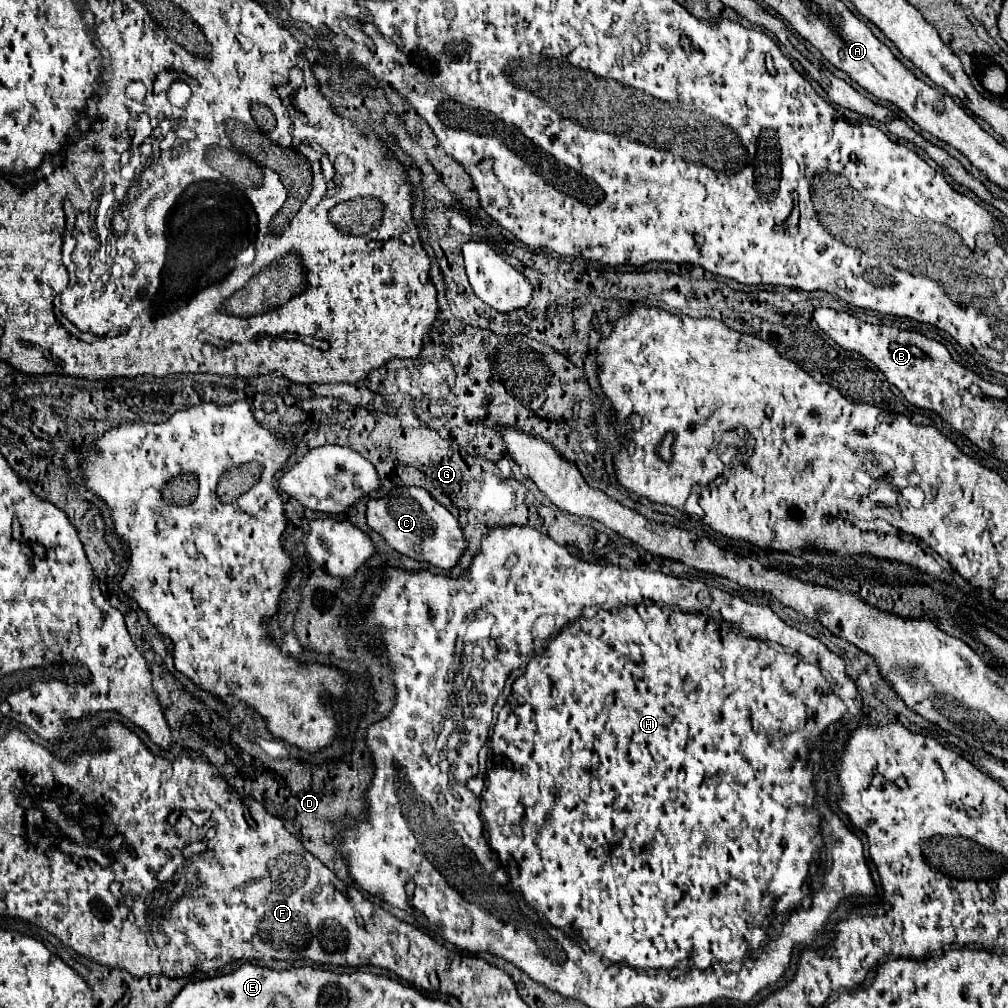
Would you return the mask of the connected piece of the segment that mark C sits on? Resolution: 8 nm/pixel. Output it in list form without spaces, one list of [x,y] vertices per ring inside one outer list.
[[[396,486],[388,492],[388,496],[370,498],[366,502],[366,522],[376,534],[384,536],[388,546],[398,550],[400,554],[410,556],[418,562],[430,562],[440,570],[450,570],[452,566],[456,566],[464,550],[464,536],[458,520],[424,488]]]

